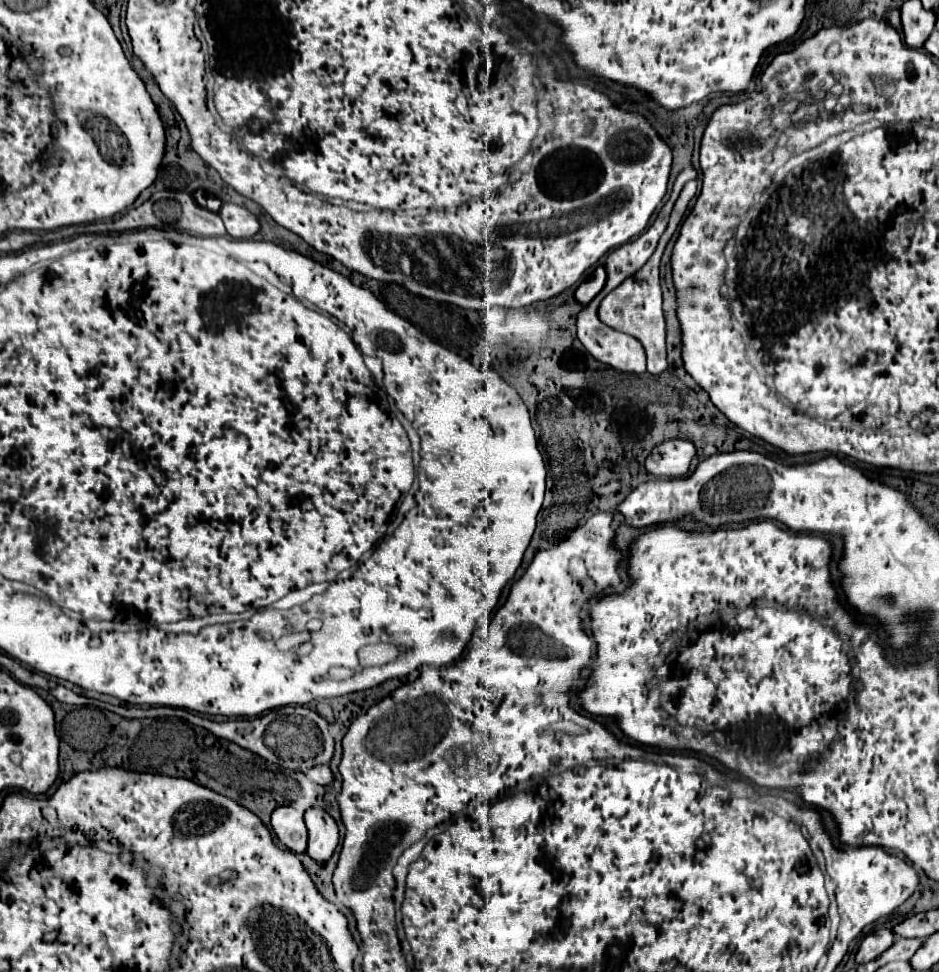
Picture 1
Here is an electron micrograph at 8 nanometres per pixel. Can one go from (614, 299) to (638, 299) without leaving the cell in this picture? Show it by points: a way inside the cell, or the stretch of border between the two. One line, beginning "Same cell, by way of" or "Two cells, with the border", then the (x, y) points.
Same cell, by way of (626, 303)

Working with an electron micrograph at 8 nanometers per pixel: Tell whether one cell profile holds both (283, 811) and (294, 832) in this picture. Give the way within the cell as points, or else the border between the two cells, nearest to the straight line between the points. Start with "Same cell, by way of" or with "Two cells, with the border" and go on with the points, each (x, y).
Same cell, by way of (284, 822)

